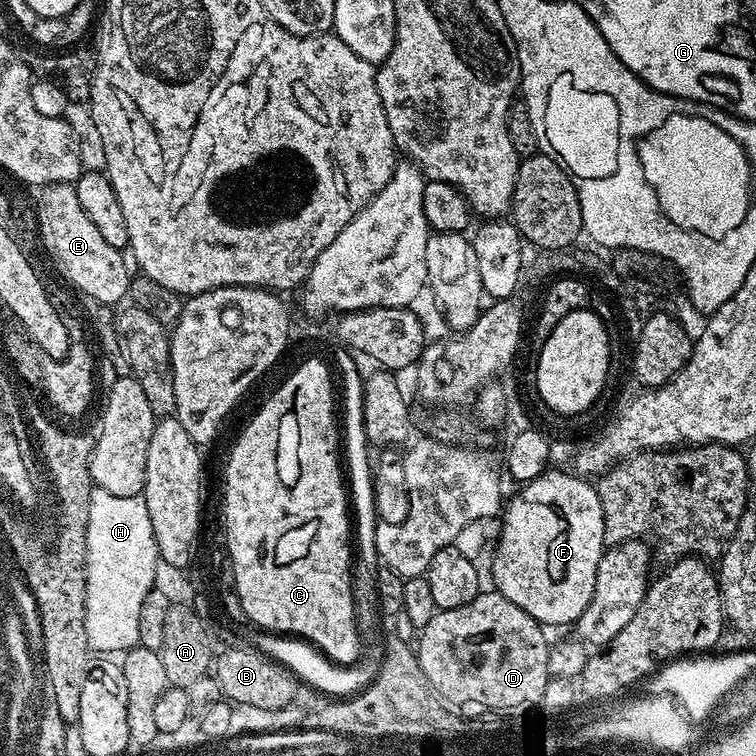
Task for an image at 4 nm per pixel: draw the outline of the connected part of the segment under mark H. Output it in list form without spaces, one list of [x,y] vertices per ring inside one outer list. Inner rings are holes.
[[[101,488],[95,489],[100,495],[100,510],[88,511],[88,525],[84,528],[86,552],[92,554],[112,554],[112,566],[108,566],[106,582],[92,582],[92,614],[90,630],[86,630],[88,647],[96,654],[123,653],[126,646],[137,643],[136,613],[138,611],[138,591],[136,592],[136,572],[132,564],[143,560],[155,562],[160,559],[160,551],[154,542],[154,526],[150,526],[150,514],[146,510],[143,495],[122,498]]]

